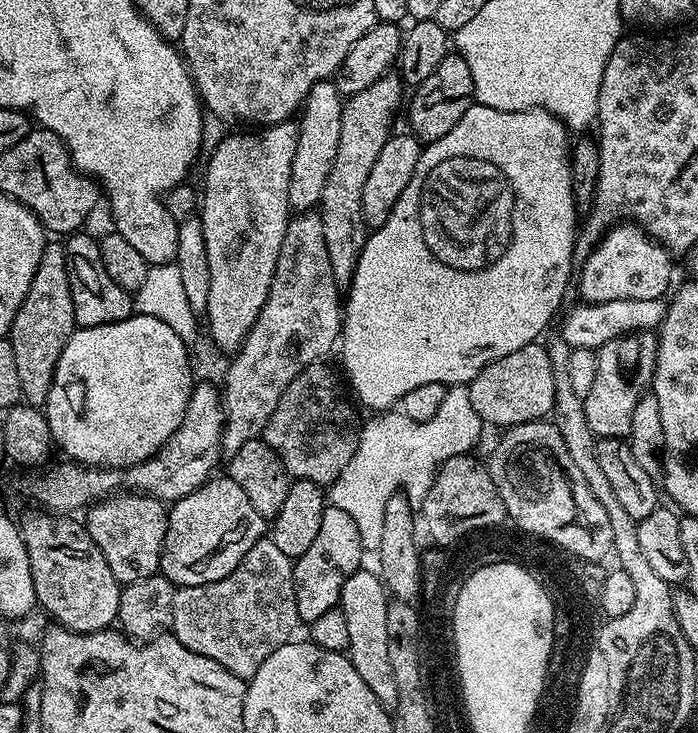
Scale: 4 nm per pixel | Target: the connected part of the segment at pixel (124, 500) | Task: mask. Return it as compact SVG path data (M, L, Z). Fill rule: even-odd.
M121 490L87 509L86 527L90 538L98 542L98 550L110 562L114 578L121 585L138 582L138 578L150 578L160 572L160 555L166 538L168 508L165 501L145 496L142 492Z

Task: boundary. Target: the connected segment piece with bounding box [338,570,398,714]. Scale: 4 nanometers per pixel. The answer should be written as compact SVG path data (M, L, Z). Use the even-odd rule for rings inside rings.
M361 570L350 574L350 578L346 578L346 586L342 586L338 606L342 610L342 614L346 614L346 623L350 625L350 646L346 653L349 662L354 666L354 670L358 670L362 682L366 682L366 686L370 686L374 698L378 698L381 706L392 714L395 713L398 706L398 686L394 682L394 669L390 667L390 642L386 638L386 614L389 603L390 593L379 575L375 571Z

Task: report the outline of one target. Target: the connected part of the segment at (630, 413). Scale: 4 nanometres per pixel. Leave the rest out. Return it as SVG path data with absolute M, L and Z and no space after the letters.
M655 331L626 332L623 336L606 342L606 346L596 349L598 371L590 394L584 396L586 422L590 422L590 430L601 440L623 440L630 434L630 421L634 418L634 406L649 391L652 375L656 369L656 351L658 350L658 336Z

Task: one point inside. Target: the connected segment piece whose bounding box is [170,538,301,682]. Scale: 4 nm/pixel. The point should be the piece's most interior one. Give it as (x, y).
(240, 620)

